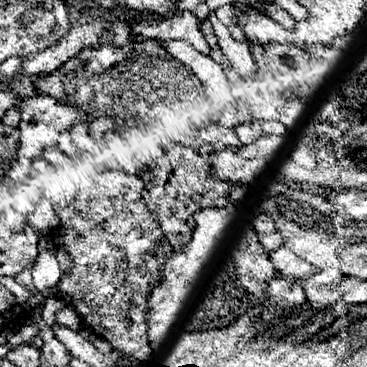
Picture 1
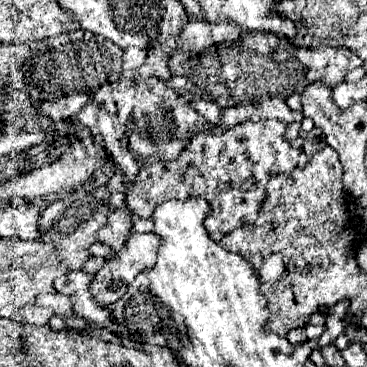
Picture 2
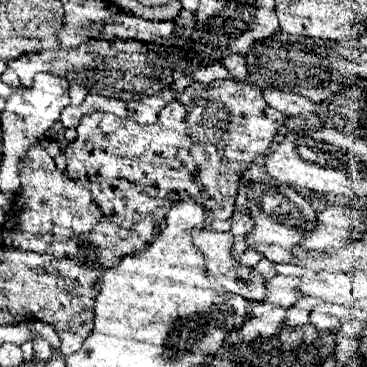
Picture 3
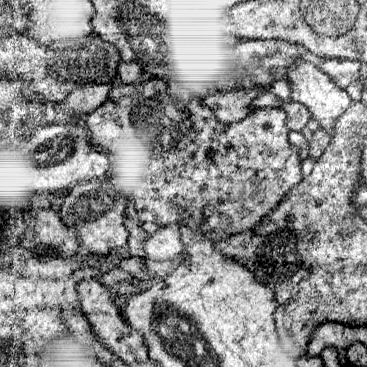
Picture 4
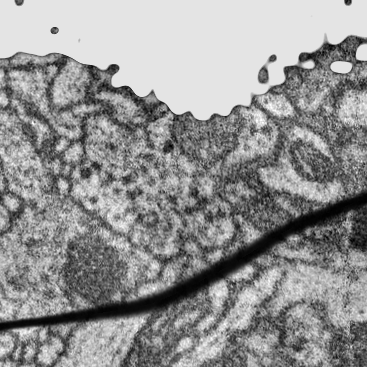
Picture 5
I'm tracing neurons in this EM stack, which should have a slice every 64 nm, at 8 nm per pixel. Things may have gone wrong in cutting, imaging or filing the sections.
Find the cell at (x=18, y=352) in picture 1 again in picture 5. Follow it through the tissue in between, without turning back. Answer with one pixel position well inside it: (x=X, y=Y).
(x=3, y=346)

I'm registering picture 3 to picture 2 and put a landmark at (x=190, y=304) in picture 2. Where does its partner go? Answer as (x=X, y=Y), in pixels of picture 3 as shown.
(x=176, y=304)

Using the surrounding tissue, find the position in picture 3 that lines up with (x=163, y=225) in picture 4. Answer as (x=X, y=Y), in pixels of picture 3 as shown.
(x=203, y=225)

